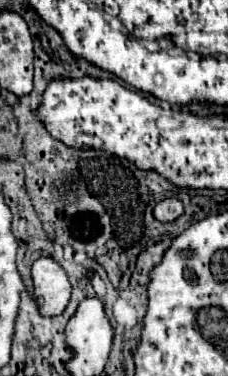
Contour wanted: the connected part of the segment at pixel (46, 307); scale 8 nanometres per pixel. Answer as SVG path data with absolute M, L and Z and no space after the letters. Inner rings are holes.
M39 258L31 268L37 308L43 316L61 314L71 298L71 282L61 264L53 258Z

